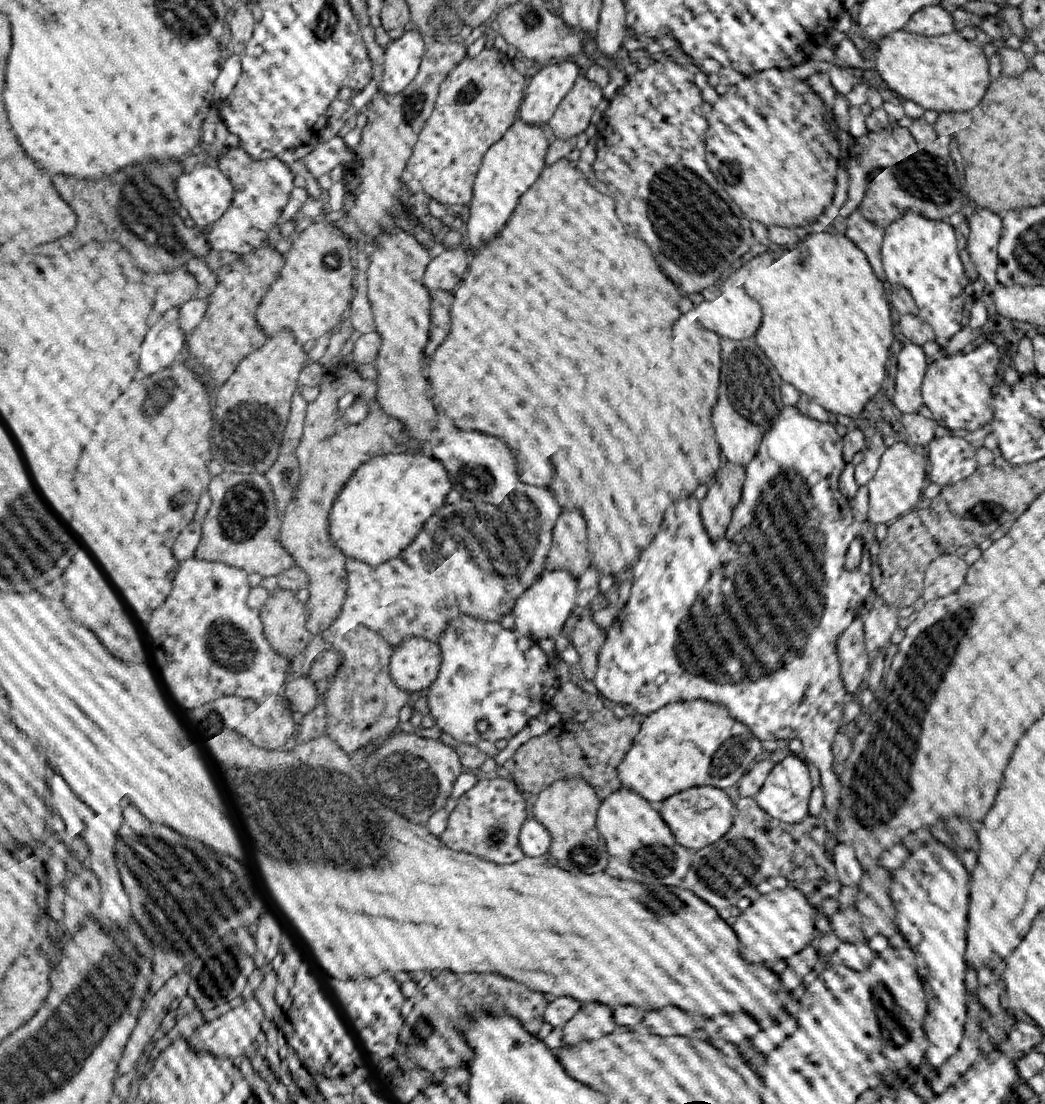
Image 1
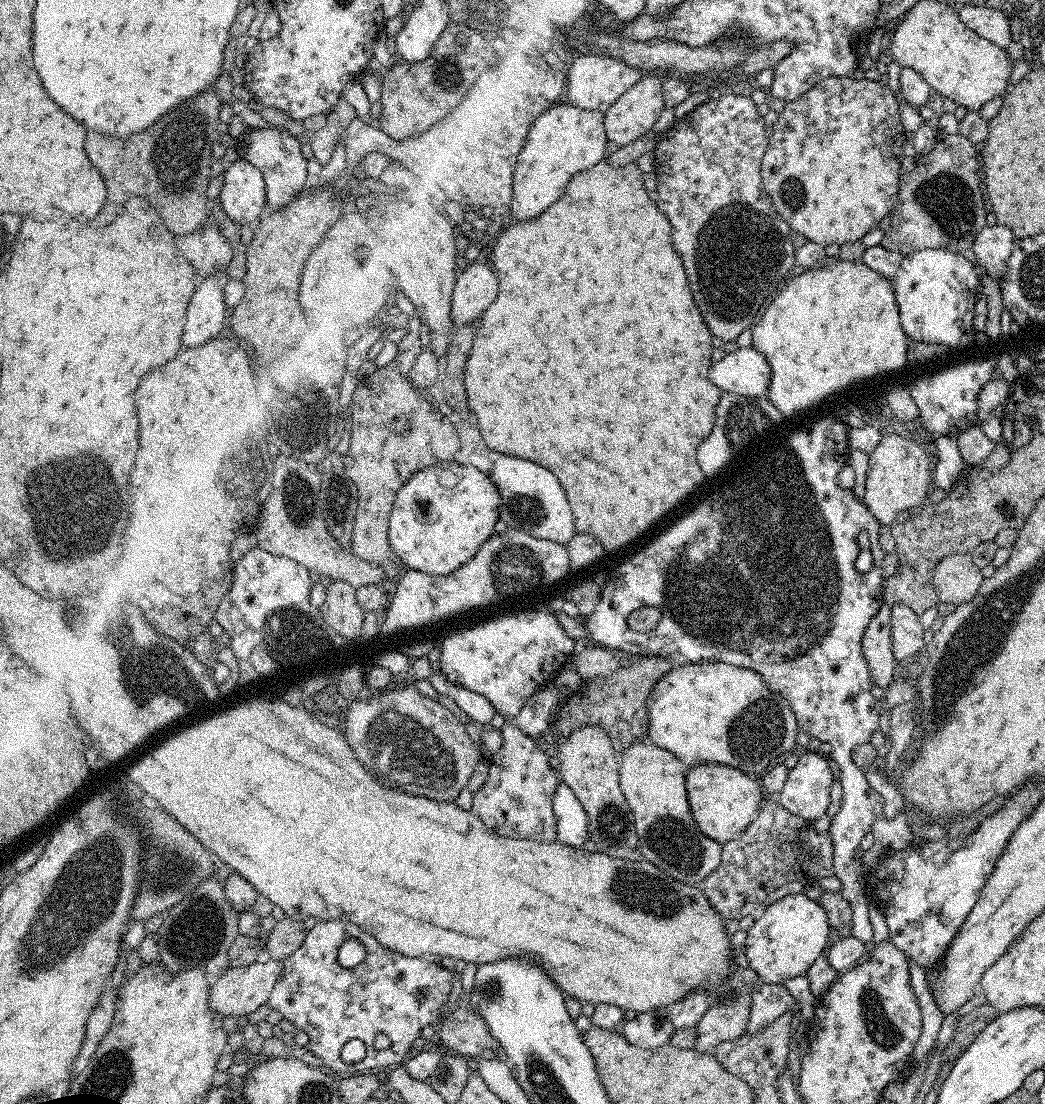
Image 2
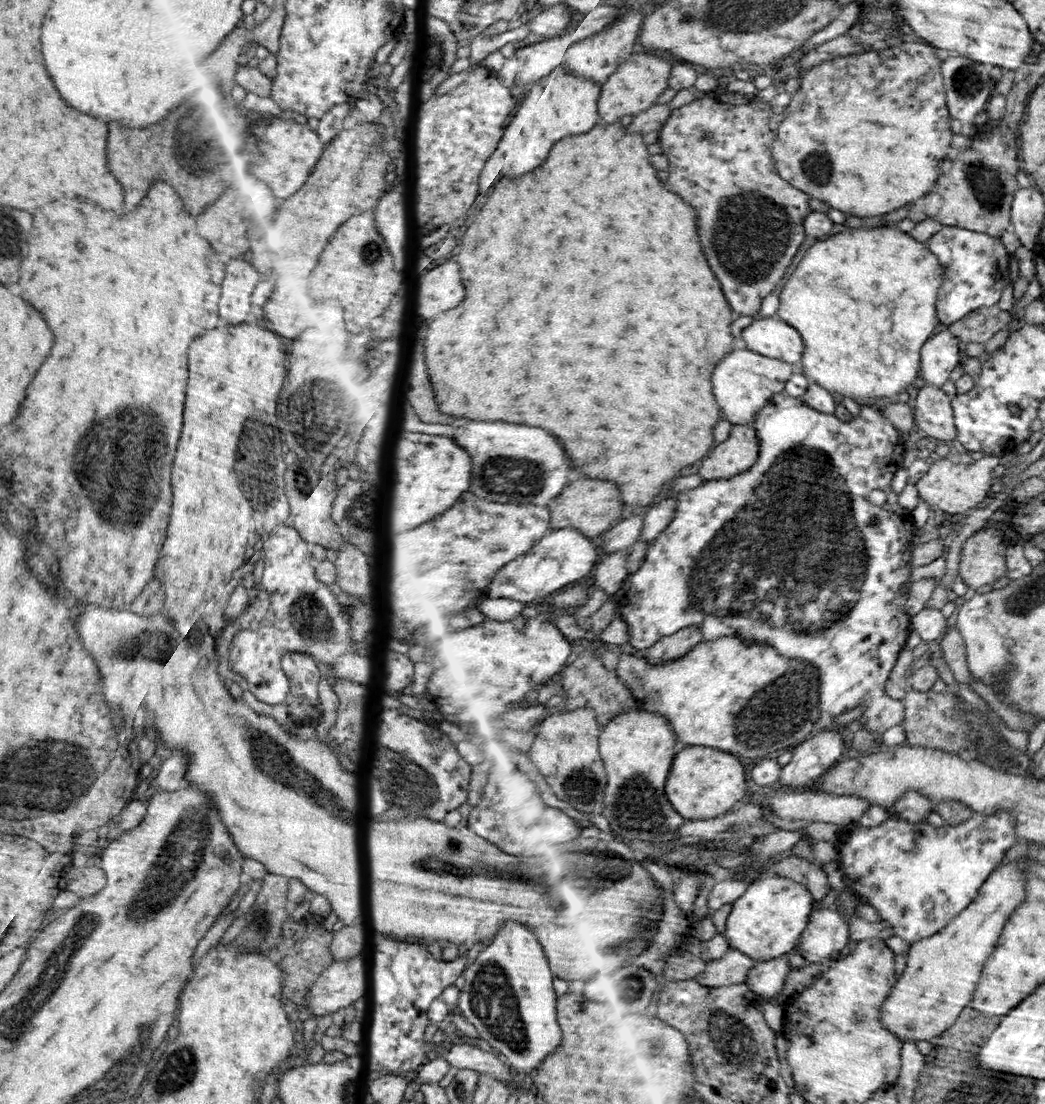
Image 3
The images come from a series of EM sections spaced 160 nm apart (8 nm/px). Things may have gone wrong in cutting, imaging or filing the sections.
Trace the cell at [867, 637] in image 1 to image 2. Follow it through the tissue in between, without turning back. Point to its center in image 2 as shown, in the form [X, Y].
[906, 635]

